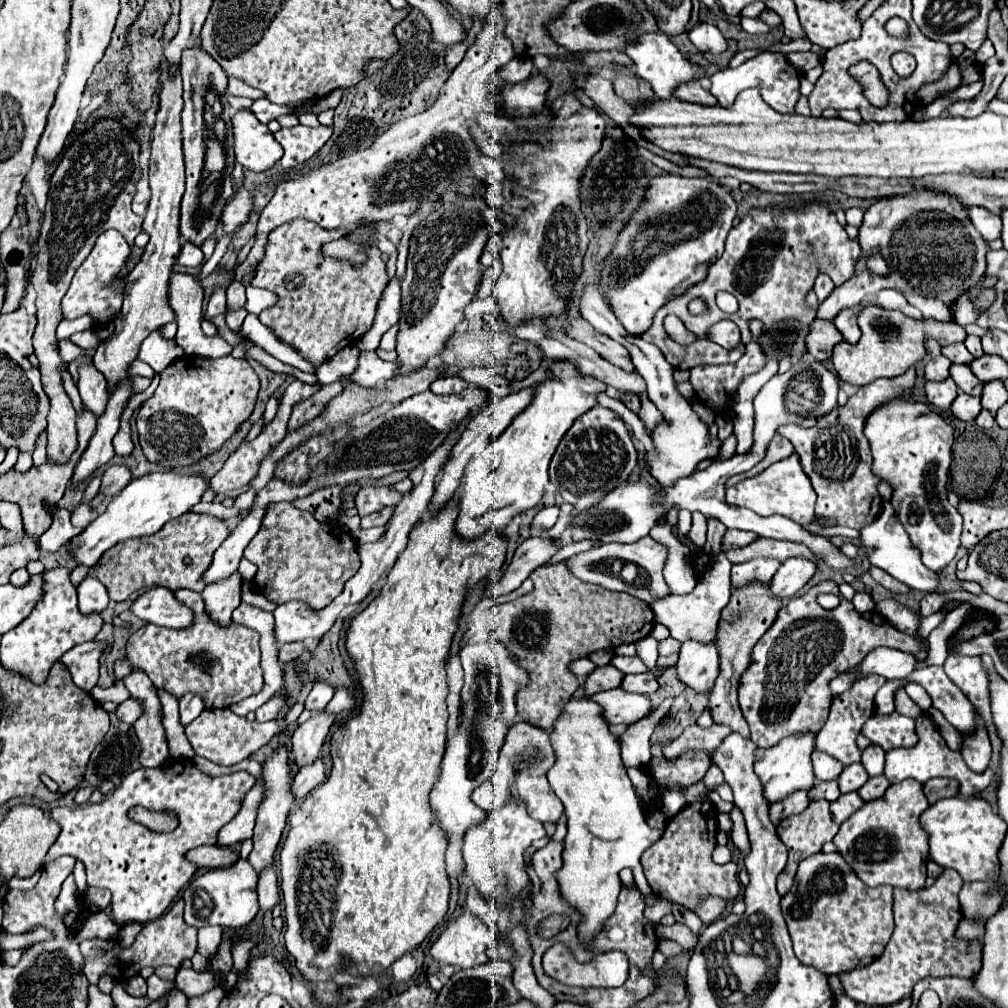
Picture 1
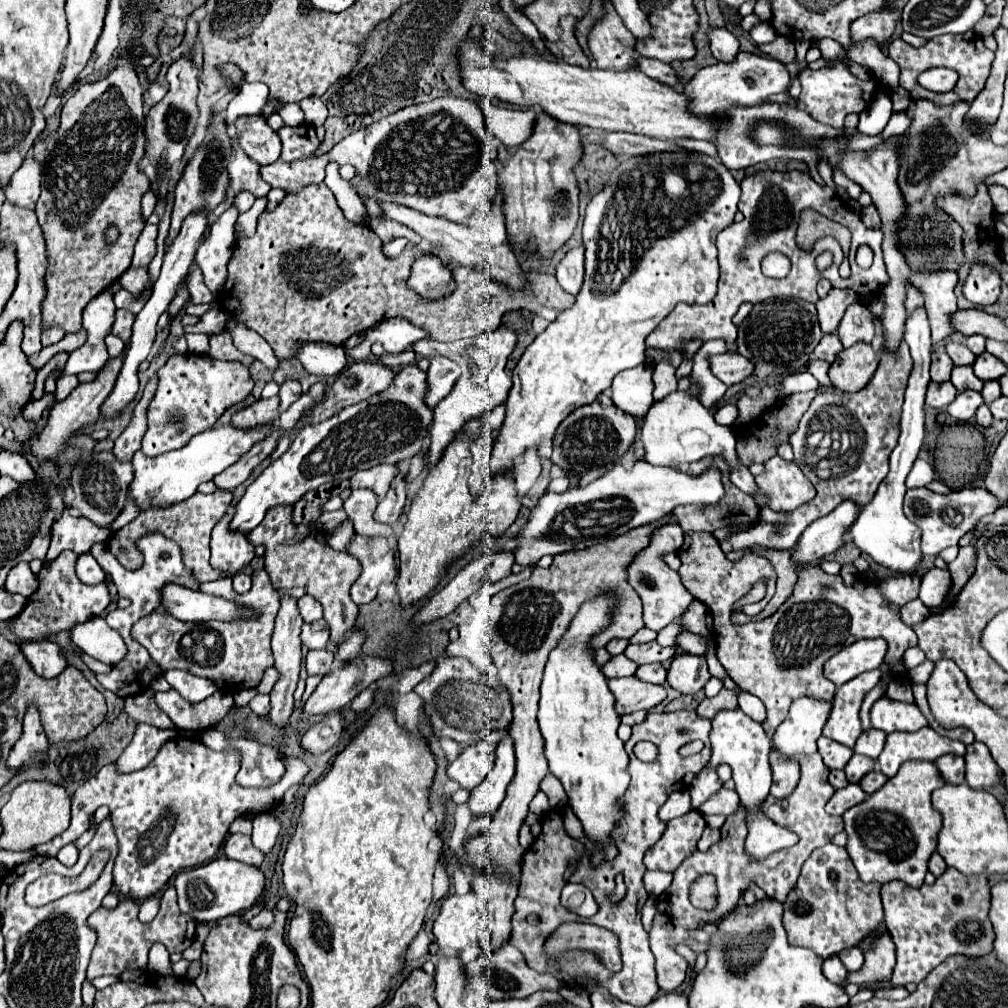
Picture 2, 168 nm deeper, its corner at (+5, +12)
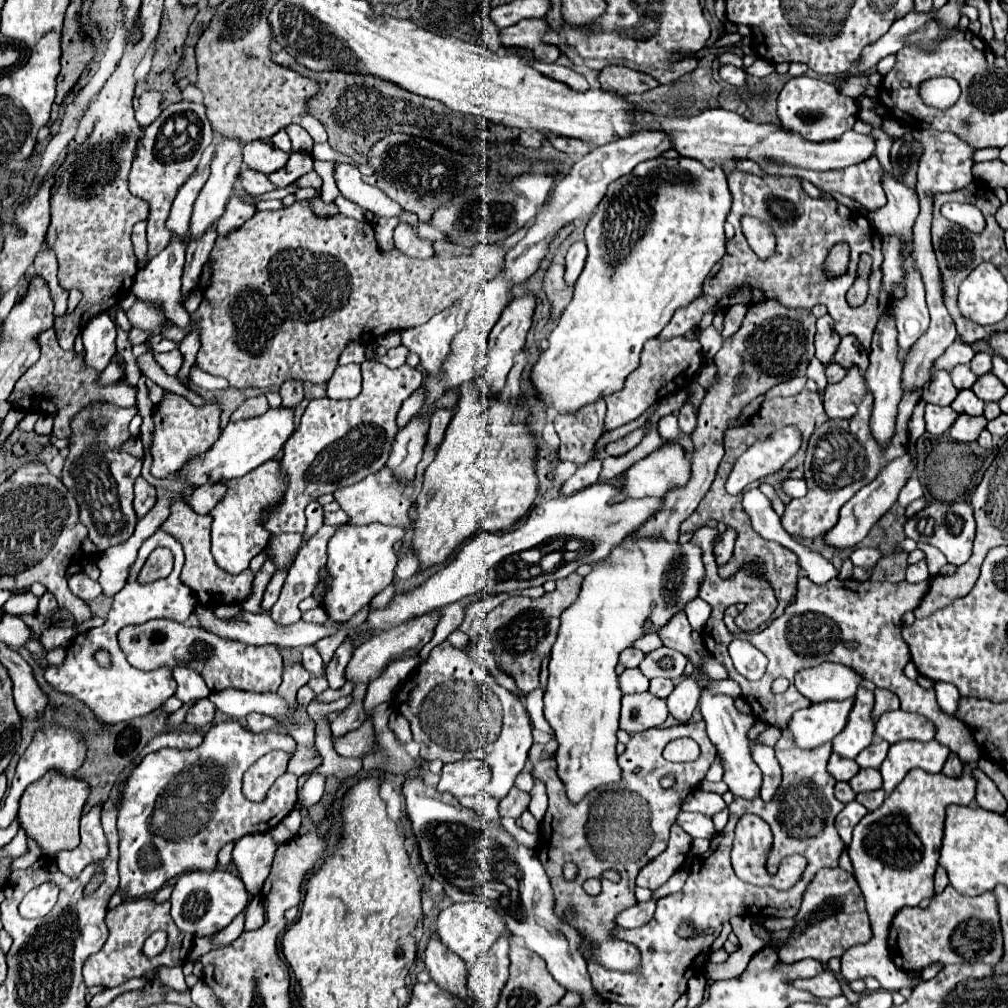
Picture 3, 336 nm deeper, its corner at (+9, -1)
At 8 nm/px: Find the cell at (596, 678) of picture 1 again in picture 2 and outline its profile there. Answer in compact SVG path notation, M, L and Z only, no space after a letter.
M615 655L607 665L603 665L603 673L613 679L613 677L631 677L637 671L637 663L627 659L625 655Z

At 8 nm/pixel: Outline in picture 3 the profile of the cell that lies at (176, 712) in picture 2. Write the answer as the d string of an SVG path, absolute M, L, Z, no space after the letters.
M205 698L187 710L185 724L191 726L193 730L201 730L201 728L209 726L213 722L213 718L215 718L215 706Z

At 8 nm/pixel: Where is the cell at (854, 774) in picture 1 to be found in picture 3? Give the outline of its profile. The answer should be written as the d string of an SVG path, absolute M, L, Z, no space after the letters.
M875 768L859 770L859 772L849 780L849 786L853 788L855 794L879 790L879 788L881 788L881 774L879 774L879 770L875 770Z

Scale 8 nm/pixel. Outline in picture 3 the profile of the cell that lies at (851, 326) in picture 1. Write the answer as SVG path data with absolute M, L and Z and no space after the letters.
M841 338L841 344L835 352L835 362L841 364L843 368L851 368L853 364L857 364L865 372L869 366L869 354L861 350L861 344L857 342L857 338Z

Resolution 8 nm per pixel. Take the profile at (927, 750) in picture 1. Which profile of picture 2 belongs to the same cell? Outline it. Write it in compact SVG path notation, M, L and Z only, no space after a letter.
M923 727L915 733L891 733L877 763L883 775L893 777L901 767L901 763L905 761L911 759L935 761L945 753L965 755L965 745L961 741L937 735L931 727Z

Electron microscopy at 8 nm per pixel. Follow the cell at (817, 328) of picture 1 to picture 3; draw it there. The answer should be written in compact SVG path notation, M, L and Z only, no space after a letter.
M831 362L829 366L825 366L825 376L829 382L839 382L845 376L845 368L839 366L837 362Z

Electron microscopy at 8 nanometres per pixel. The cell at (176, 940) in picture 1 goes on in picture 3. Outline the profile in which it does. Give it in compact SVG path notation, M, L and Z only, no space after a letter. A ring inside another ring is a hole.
M151 898L121 902L117 908L113 908L113 910L107 912L105 924L109 928L109 938L107 938L105 946L97 954L89 956L87 962L85 962L85 966L83 966L83 978L85 978L87 988L91 988L91 986L113 988L113 986L123 984L129 978L147 974L155 966L161 966L161 964L163 966L183 966L183 962L187 960L189 940L187 940L187 934L181 932L181 930L177 930L175 922L171 922L169 902L155 904ZM157 930L167 932L167 946L165 946L165 950L161 954L157 954L155 958L149 960L143 954L143 944Z

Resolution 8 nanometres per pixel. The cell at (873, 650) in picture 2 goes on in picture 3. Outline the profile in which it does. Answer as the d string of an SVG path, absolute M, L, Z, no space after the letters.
M823 662L821 666L807 668L795 674L797 690L811 702L851 698L861 682L861 674L857 674L853 668L833 662Z

